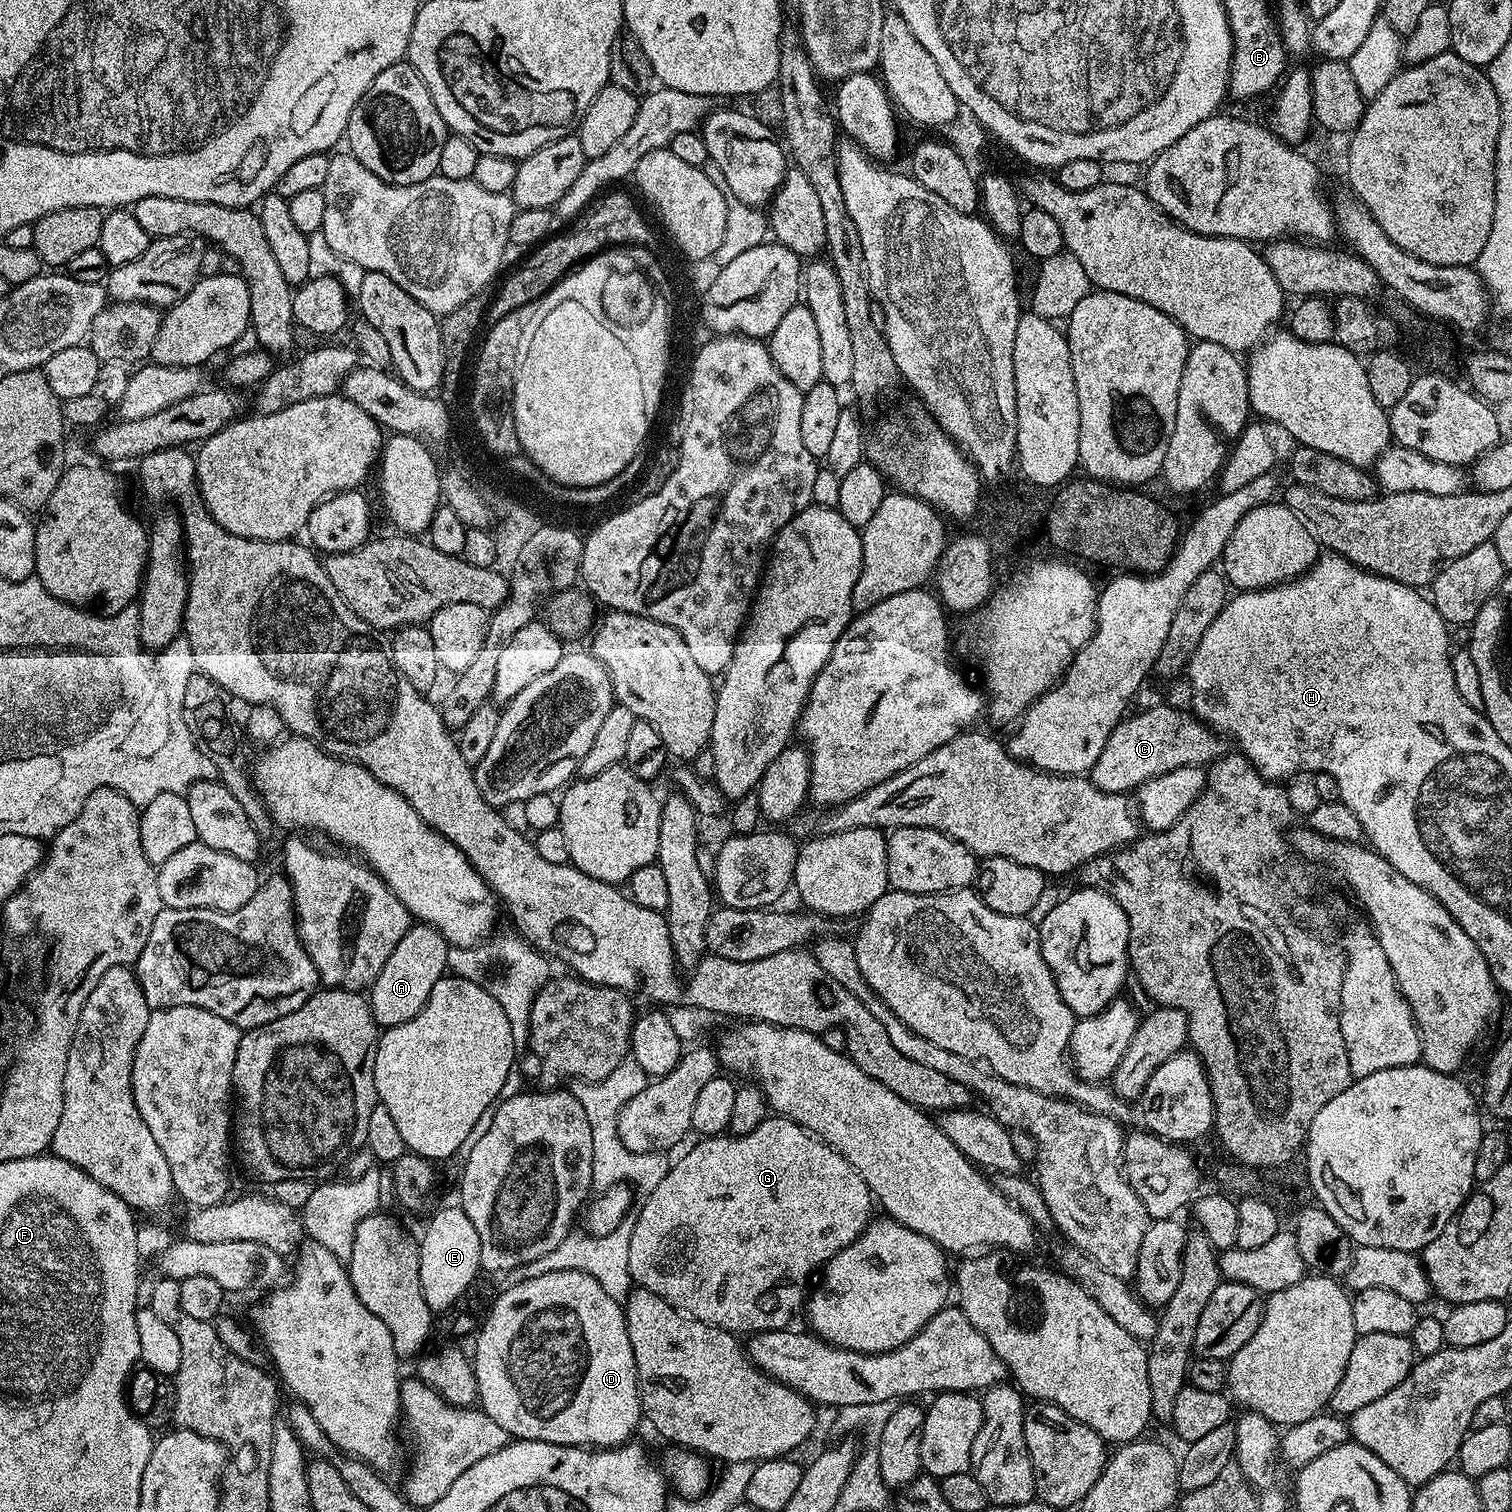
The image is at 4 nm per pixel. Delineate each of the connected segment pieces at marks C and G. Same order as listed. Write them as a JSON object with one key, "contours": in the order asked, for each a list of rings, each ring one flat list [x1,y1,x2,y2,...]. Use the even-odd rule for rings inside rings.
{"contours":[[[1156,704,1137,716,1131,716,1121,720,1112,731,1090,773,1092,785,1106,794,1132,794,1158,774,1191,764,1207,766,1225,755,1225,741,1220,733,1213,732,1203,720,1197,720,1191,711,1179,712,1176,708]],[[779,1114,769,1115,768,1119,762,1122,762,1126,758,1126,756,1130,745,1136,721,1134,718,1136,706,1136,697,1139,695,1142,697,1144,694,1145,677,1164,675,1161,675,1163,669,1167,666,1178,662,1178,662,1182,658,1182,658,1186,654,1186,654,1190,643,1197,644,1205,641,1206,640,1212,638,1208,638,1211,635,1213,636,1221,634,1222,634,1230,630,1234,630,1266,628,1267,628,1273,632,1276,633,1285,658,1294,667,1304,672,1305,673,1308,687,1314,689,1317,702,1321,704,1324,713,1324,715,1328,722,1328,725,1332,733,1334,741,1334,740,1332,744,1332,743,1334,751,1334,753,1332,769,1332,770,1330,789,1327,789,1325,793,1323,791,1320,795,1318,796,1311,798,1311,799,1308,801,1311,802,1305,805,1303,806,1293,809,1291,808,1279,810,1279,815,1272,817,1275,817,1273,823,1269,824,1265,828,1263,828,1260,834,1258,834,1254,838,1254,846,1246,850,1246,854,1243,873,1219,874,1213,872,1213,872,1204,874,1208,874,1197,872,1191,866,1186,864,1179,856,1173,854,1166,850,1166,850,1162,846,1158,842,1158,842,1154,835,1152,830,1145,824,1143,820,1137,812,1135,812,1133,809,1132,807,1128,803,1128,801,1124,796,1124,792,1120,787,1120,787,1118]]]}

